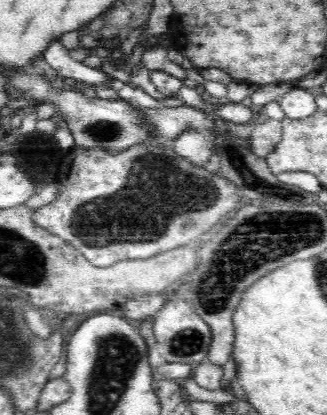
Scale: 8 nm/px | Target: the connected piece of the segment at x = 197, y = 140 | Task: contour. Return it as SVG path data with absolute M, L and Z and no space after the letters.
M187 128L183 130L175 140L175 152L183 158L190 160L197 166L205 166L205 163L214 153L214 147L209 136L202 131Z

